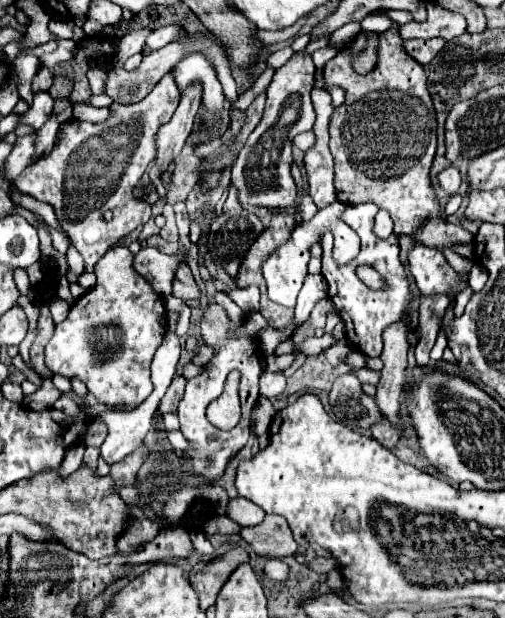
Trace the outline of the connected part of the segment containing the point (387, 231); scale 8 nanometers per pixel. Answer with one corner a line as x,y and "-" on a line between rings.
378,211
374,233
378,233
378,237
390,237
392,235
392,227
394,227
394,223
390,221
390,215
386,211

